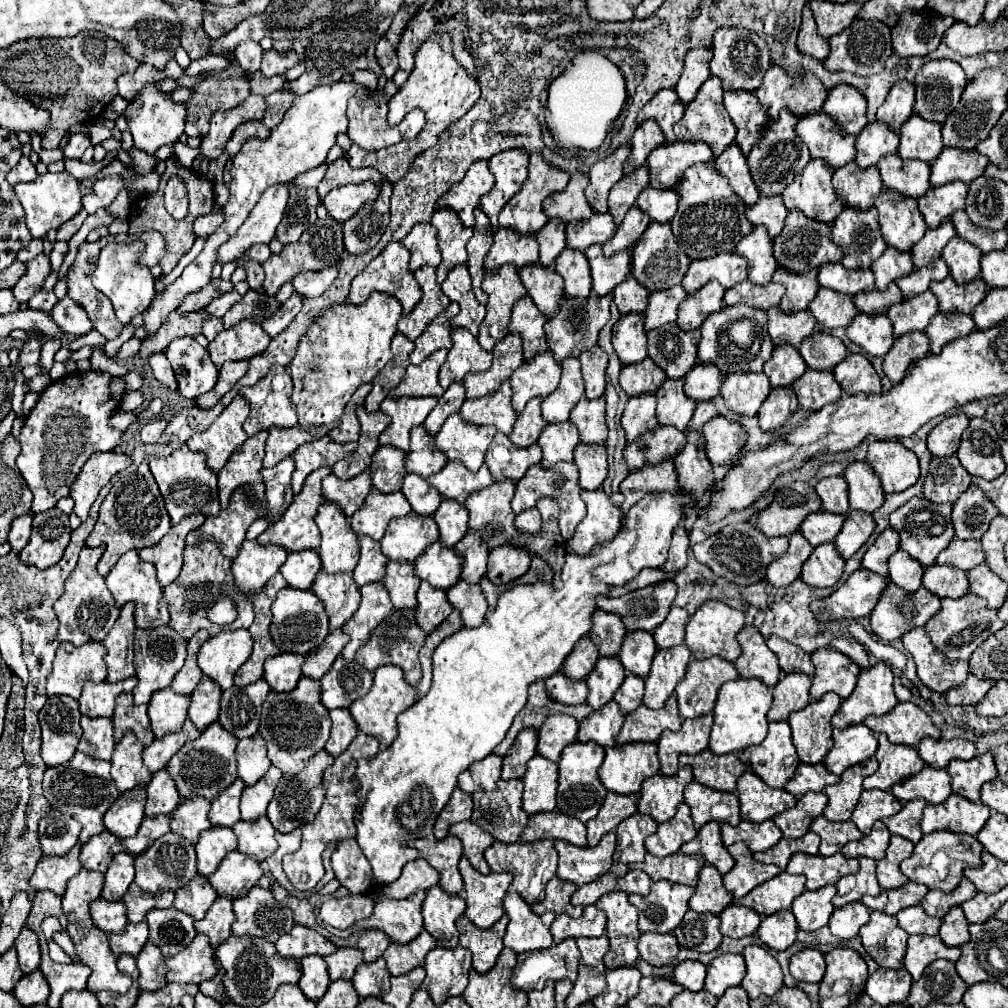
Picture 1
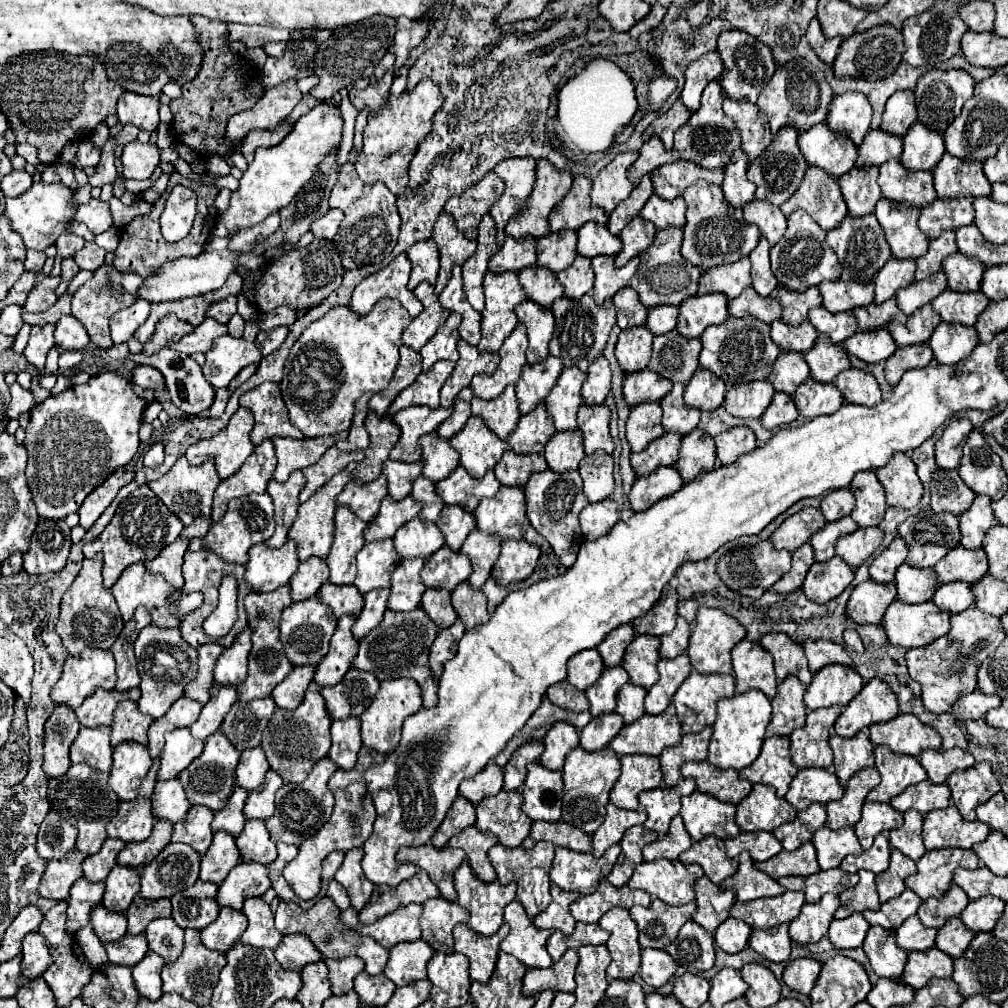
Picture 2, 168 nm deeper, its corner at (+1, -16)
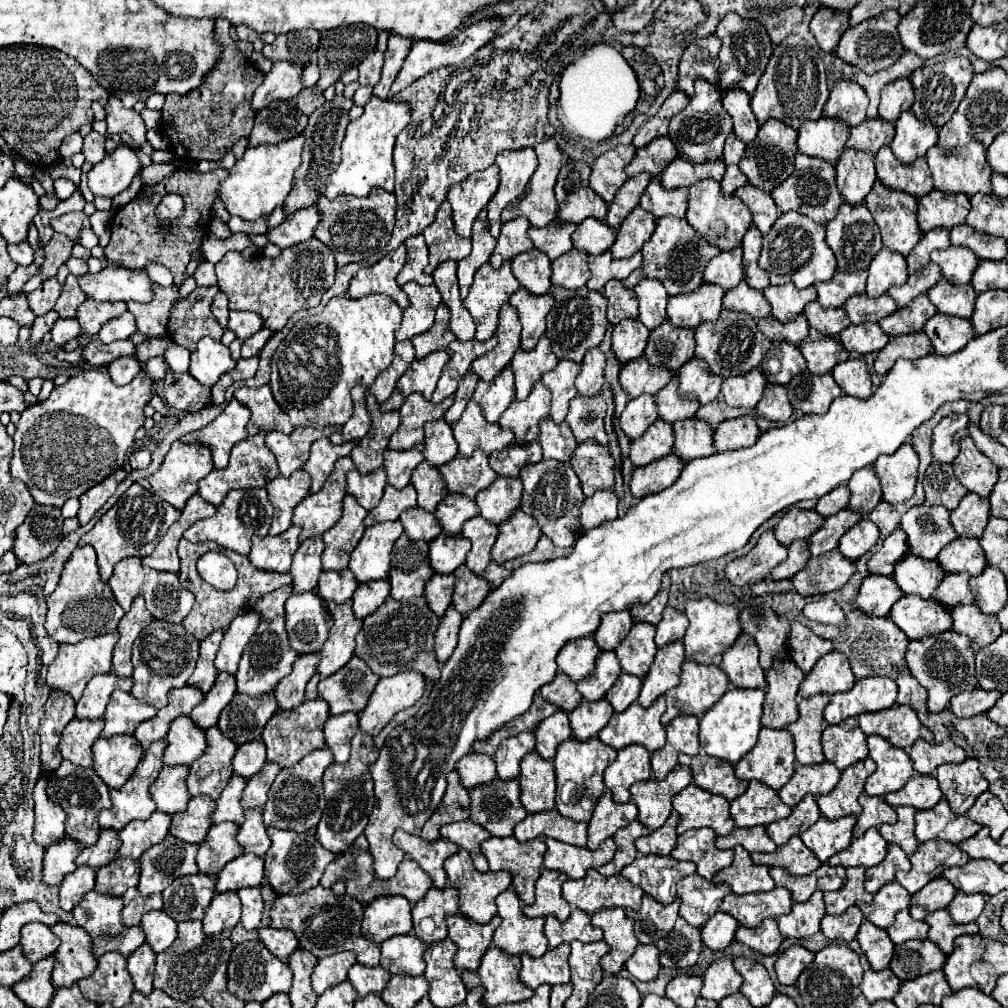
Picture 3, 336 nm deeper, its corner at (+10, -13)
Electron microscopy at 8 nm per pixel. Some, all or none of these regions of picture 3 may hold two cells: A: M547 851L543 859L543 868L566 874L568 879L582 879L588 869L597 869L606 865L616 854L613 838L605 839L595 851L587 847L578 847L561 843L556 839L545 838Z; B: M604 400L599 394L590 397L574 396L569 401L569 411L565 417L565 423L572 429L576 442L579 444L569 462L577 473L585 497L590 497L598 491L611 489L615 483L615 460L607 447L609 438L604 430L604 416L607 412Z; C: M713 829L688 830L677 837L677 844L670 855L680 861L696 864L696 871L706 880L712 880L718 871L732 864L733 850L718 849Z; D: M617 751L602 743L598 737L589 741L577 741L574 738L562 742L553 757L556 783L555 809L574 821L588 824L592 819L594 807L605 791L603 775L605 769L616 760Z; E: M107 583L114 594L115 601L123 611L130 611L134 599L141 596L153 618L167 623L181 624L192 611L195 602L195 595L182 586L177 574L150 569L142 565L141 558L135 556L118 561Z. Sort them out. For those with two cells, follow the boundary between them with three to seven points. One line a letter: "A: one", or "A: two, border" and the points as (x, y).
A: one
B: two, border (579, 444), (583, 440), (593, 439), (606, 446)
C: one
D: one
E: one

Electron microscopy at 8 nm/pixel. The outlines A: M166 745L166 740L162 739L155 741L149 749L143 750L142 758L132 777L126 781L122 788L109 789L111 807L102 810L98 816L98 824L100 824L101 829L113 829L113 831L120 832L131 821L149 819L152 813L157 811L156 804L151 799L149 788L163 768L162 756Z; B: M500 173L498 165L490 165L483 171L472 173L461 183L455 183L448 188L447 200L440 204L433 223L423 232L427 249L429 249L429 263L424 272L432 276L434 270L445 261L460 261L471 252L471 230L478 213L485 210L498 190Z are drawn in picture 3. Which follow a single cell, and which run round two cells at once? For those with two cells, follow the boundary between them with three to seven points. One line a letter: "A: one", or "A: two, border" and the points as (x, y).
A: one
B: two, border (447, 199), (450, 206), (453, 230), (463, 238), (470, 239)

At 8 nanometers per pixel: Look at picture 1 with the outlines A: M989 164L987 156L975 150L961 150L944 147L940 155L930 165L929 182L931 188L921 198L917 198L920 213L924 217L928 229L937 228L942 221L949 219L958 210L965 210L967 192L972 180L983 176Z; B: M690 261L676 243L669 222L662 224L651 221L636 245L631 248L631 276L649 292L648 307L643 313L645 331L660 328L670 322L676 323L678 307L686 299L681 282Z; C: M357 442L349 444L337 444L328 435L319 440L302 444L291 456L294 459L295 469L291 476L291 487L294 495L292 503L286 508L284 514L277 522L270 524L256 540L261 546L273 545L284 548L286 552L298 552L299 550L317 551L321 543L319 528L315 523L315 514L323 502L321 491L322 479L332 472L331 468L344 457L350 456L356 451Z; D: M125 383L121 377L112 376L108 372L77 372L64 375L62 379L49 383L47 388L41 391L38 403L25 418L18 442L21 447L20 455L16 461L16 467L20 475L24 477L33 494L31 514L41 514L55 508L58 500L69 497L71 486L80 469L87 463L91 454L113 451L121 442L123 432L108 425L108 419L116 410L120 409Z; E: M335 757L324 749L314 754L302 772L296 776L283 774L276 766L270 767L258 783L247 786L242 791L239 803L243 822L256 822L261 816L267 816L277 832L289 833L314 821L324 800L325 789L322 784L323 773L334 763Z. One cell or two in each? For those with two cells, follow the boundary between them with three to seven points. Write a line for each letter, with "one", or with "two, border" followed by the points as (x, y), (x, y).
A: two, border (968, 185), (963, 181), (955, 180), (931, 187)
B: two, border (680, 285), (672, 285), (667, 289), (649, 293)
C: two, border (330, 468), (322, 466), (312, 471), (306, 477), (296, 495)
D: one
E: two, border (283, 774), (277, 781), (273, 795), (266, 806), (267, 815)

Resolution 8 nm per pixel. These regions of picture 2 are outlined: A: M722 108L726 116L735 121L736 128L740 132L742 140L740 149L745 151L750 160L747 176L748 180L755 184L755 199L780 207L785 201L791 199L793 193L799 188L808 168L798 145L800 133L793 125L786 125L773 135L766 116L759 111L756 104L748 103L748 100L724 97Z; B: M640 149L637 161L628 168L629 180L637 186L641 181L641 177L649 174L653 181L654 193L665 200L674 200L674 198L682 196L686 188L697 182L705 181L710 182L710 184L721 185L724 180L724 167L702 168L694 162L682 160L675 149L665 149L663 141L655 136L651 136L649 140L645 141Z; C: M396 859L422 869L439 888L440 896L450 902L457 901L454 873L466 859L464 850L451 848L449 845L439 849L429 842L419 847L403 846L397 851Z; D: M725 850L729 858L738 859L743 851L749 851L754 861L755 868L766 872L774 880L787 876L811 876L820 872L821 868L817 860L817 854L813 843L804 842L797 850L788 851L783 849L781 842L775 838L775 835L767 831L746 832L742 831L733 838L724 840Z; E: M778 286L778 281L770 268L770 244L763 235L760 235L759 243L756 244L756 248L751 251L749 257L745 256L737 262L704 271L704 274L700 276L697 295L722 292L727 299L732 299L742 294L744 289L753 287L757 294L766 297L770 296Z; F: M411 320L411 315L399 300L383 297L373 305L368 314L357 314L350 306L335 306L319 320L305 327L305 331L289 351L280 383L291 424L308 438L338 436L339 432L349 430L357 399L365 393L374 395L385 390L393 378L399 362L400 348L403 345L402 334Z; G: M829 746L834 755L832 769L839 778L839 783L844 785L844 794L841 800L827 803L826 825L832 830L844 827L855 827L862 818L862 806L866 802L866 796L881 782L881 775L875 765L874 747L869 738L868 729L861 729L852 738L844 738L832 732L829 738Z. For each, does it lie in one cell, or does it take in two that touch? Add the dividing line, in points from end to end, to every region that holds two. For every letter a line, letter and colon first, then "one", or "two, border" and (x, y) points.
A: two, border (774, 135), (769, 145), (755, 159), (750, 161)
B: two, border (680, 159), (663, 163), (650, 175)
C: one
D: two, border (784, 849), (781, 849), (765, 860), (754, 861)
E: two, border (749, 257), (749, 274), (752, 286)
F: one
G: two, border (873, 767), (862, 767), (845, 785)

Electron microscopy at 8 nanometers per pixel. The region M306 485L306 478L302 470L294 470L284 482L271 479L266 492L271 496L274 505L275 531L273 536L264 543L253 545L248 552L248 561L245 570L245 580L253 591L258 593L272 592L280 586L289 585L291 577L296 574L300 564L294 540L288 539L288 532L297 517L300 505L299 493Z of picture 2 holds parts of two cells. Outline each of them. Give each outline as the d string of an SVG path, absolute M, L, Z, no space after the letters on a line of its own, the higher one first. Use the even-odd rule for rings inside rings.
M294 470L284 482L271 479L266 492L271 496L274 505L275 531L266 542L271 549L280 548L287 542L288 532L297 517L300 505L299 493L306 485L302 470Z
M287 539L283 546L276 549L259 543L249 549L244 577L253 591L272 592L280 586L289 585L299 564L294 540Z

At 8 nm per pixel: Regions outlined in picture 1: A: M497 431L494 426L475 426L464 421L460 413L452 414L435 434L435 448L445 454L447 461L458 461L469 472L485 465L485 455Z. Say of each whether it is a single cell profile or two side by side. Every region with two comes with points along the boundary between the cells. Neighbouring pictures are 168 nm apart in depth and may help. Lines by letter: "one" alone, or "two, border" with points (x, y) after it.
A: one

